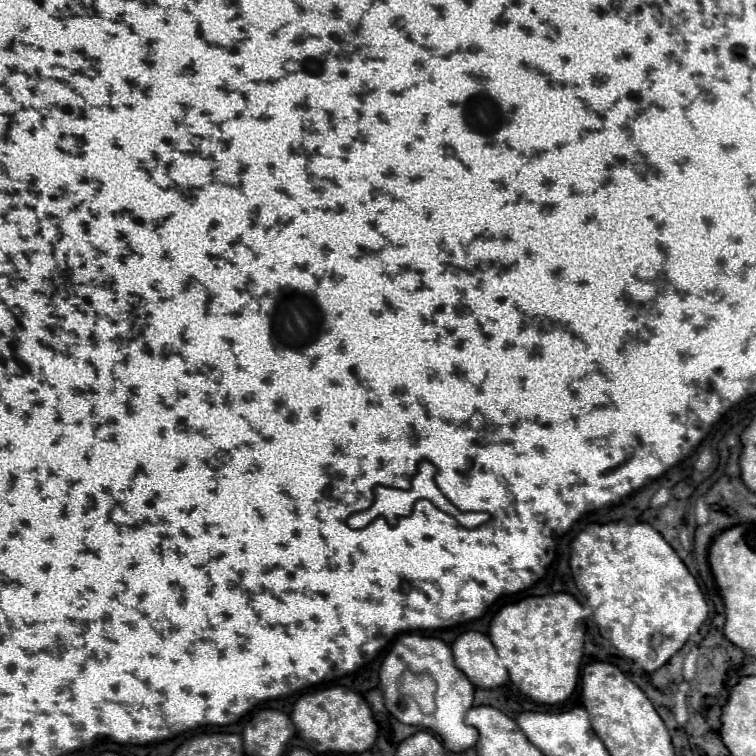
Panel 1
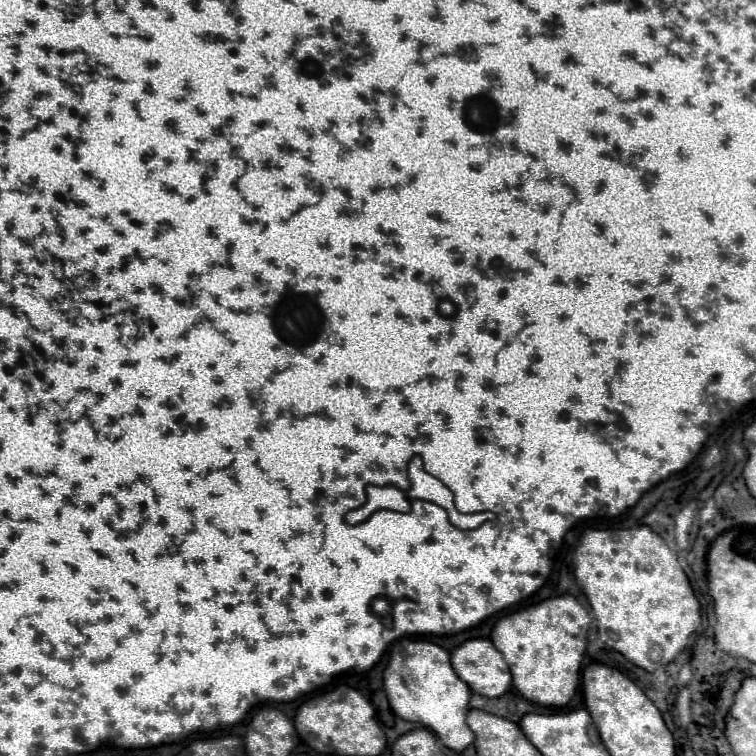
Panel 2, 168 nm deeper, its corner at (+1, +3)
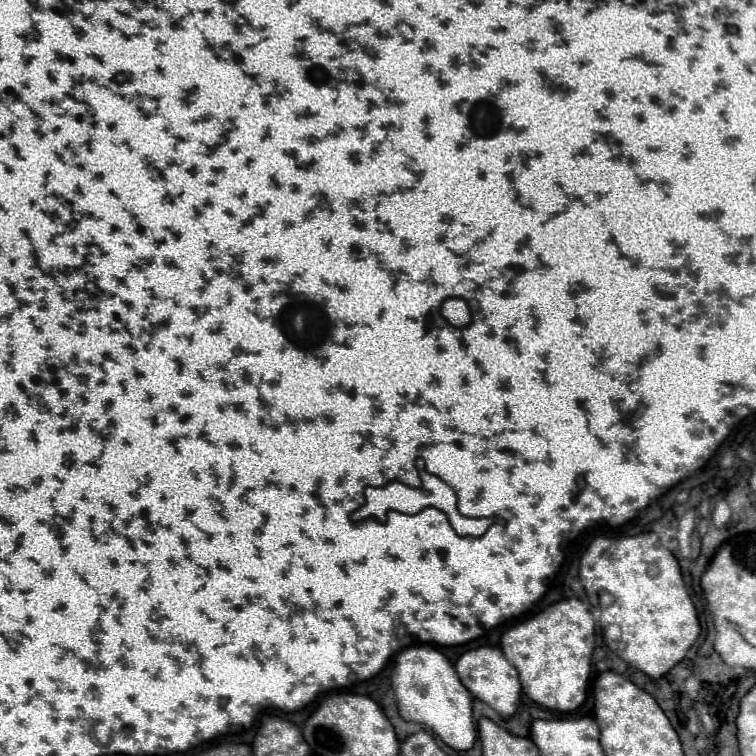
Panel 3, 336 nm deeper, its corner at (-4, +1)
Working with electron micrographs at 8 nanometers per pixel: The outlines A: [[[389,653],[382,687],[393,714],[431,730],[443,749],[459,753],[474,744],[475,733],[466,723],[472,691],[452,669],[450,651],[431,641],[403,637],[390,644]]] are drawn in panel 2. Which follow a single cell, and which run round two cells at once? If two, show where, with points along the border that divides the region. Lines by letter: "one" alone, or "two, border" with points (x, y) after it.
A: one

